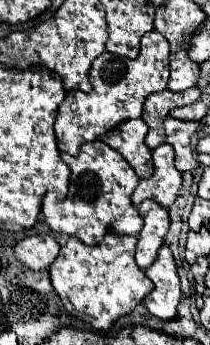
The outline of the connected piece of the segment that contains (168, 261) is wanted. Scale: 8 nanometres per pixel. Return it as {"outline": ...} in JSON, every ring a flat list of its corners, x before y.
{"outline":[[167,245,159,249,155,263,145,269,145,275,155,285,155,289,145,297,145,307,157,319,173,319,181,299,181,289,173,253]]}

